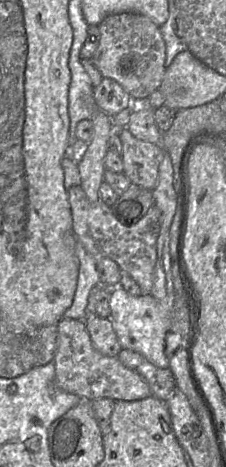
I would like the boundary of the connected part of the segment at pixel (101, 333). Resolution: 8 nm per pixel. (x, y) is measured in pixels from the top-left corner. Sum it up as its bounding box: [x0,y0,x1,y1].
[85,315,122,357]

